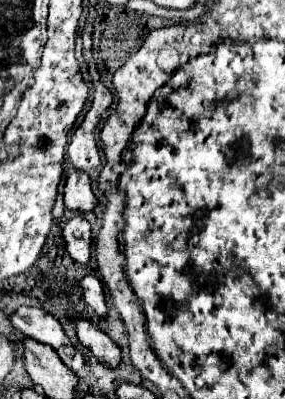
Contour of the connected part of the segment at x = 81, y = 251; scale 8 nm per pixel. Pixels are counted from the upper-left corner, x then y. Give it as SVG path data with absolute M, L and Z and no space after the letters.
M73 216L67 220L63 226L63 236L67 242L67 250L73 260L79 264L89 264L91 258L91 246L93 246L93 236L91 236L91 226L83 216Z

